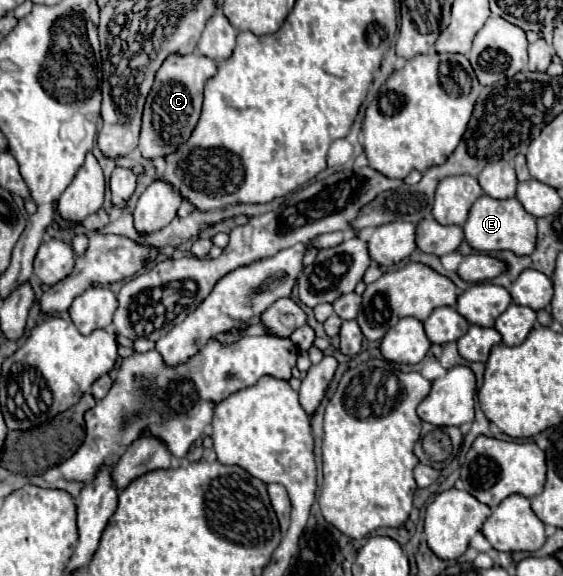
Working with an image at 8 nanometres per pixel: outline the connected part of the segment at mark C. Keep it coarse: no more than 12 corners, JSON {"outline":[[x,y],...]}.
{"outline":[[199,53],[161,65],[143,113],[139,153],[167,157],[191,137],[203,85]]}

